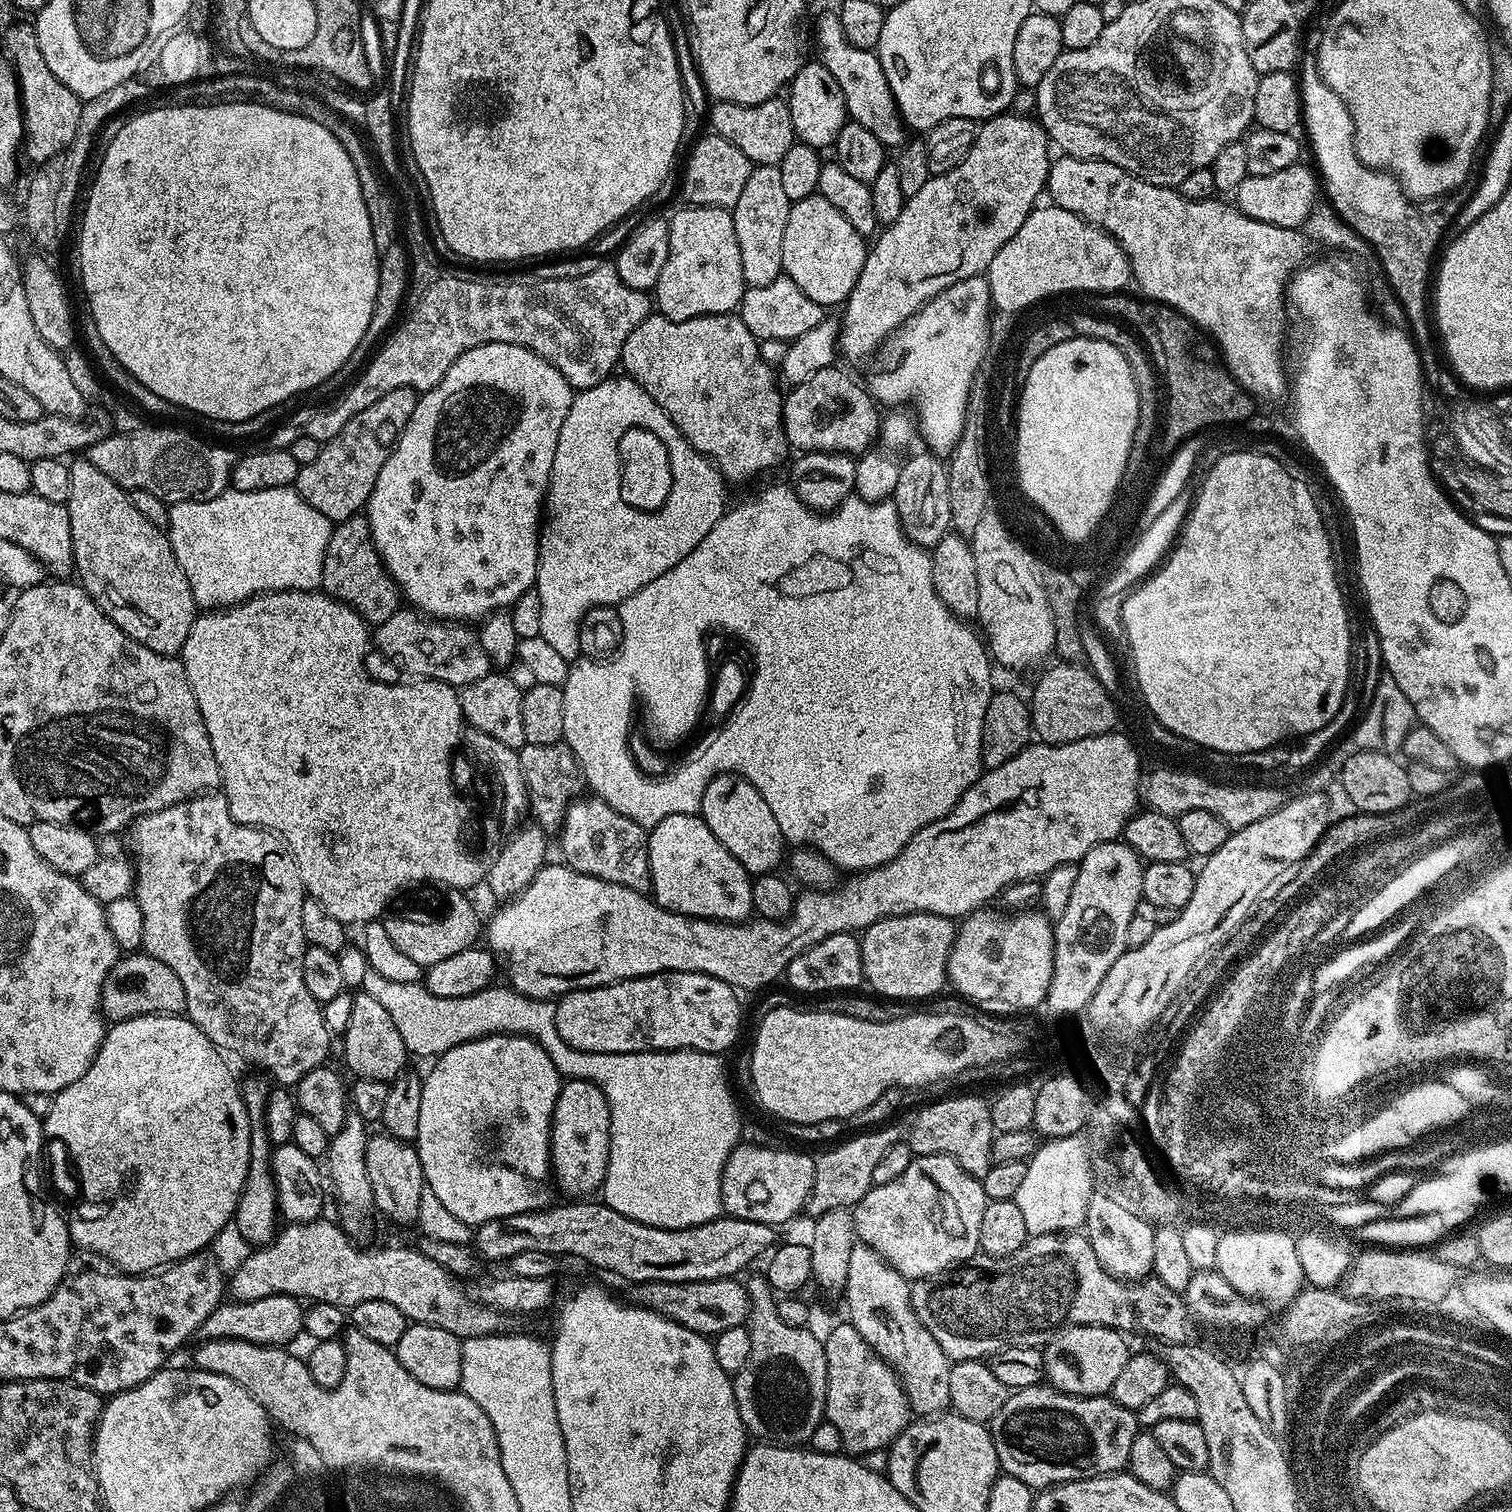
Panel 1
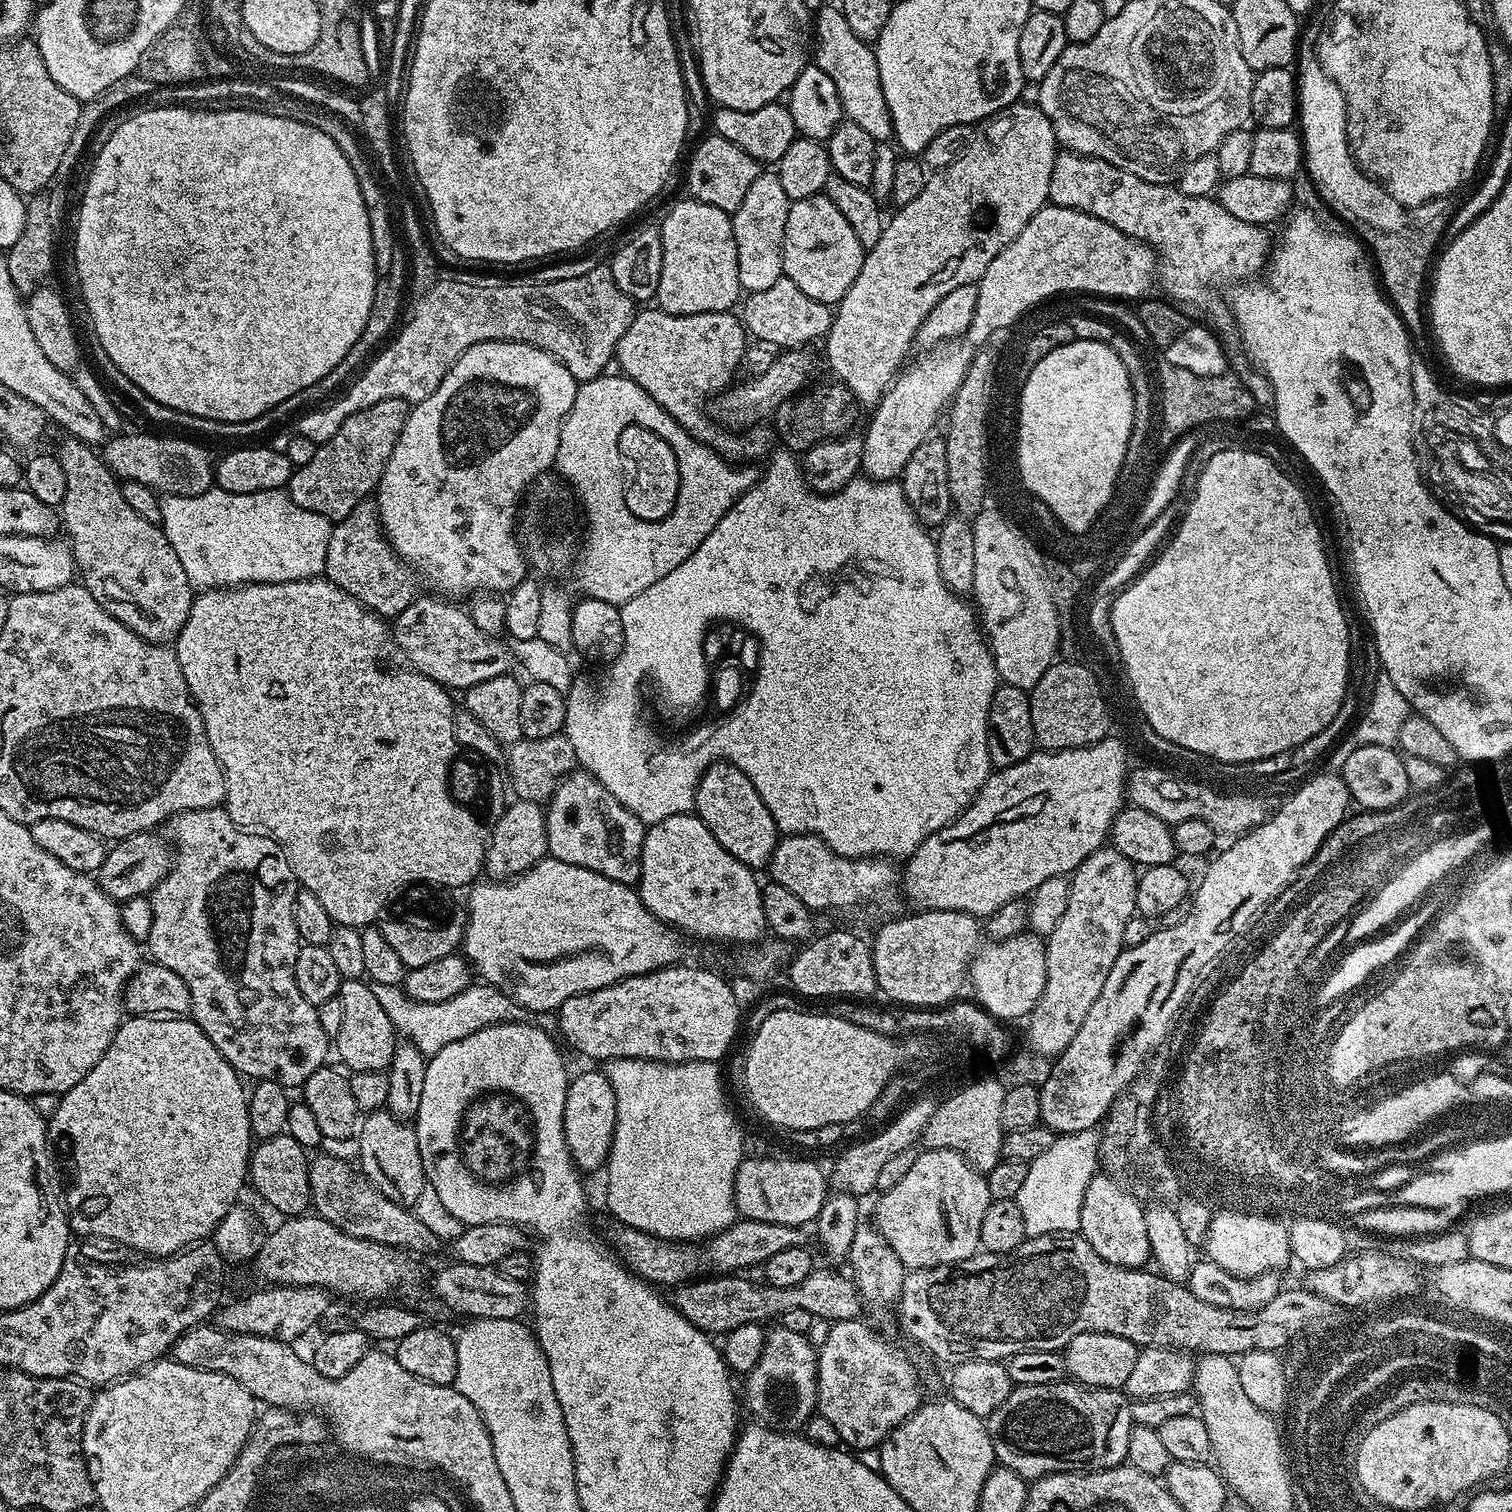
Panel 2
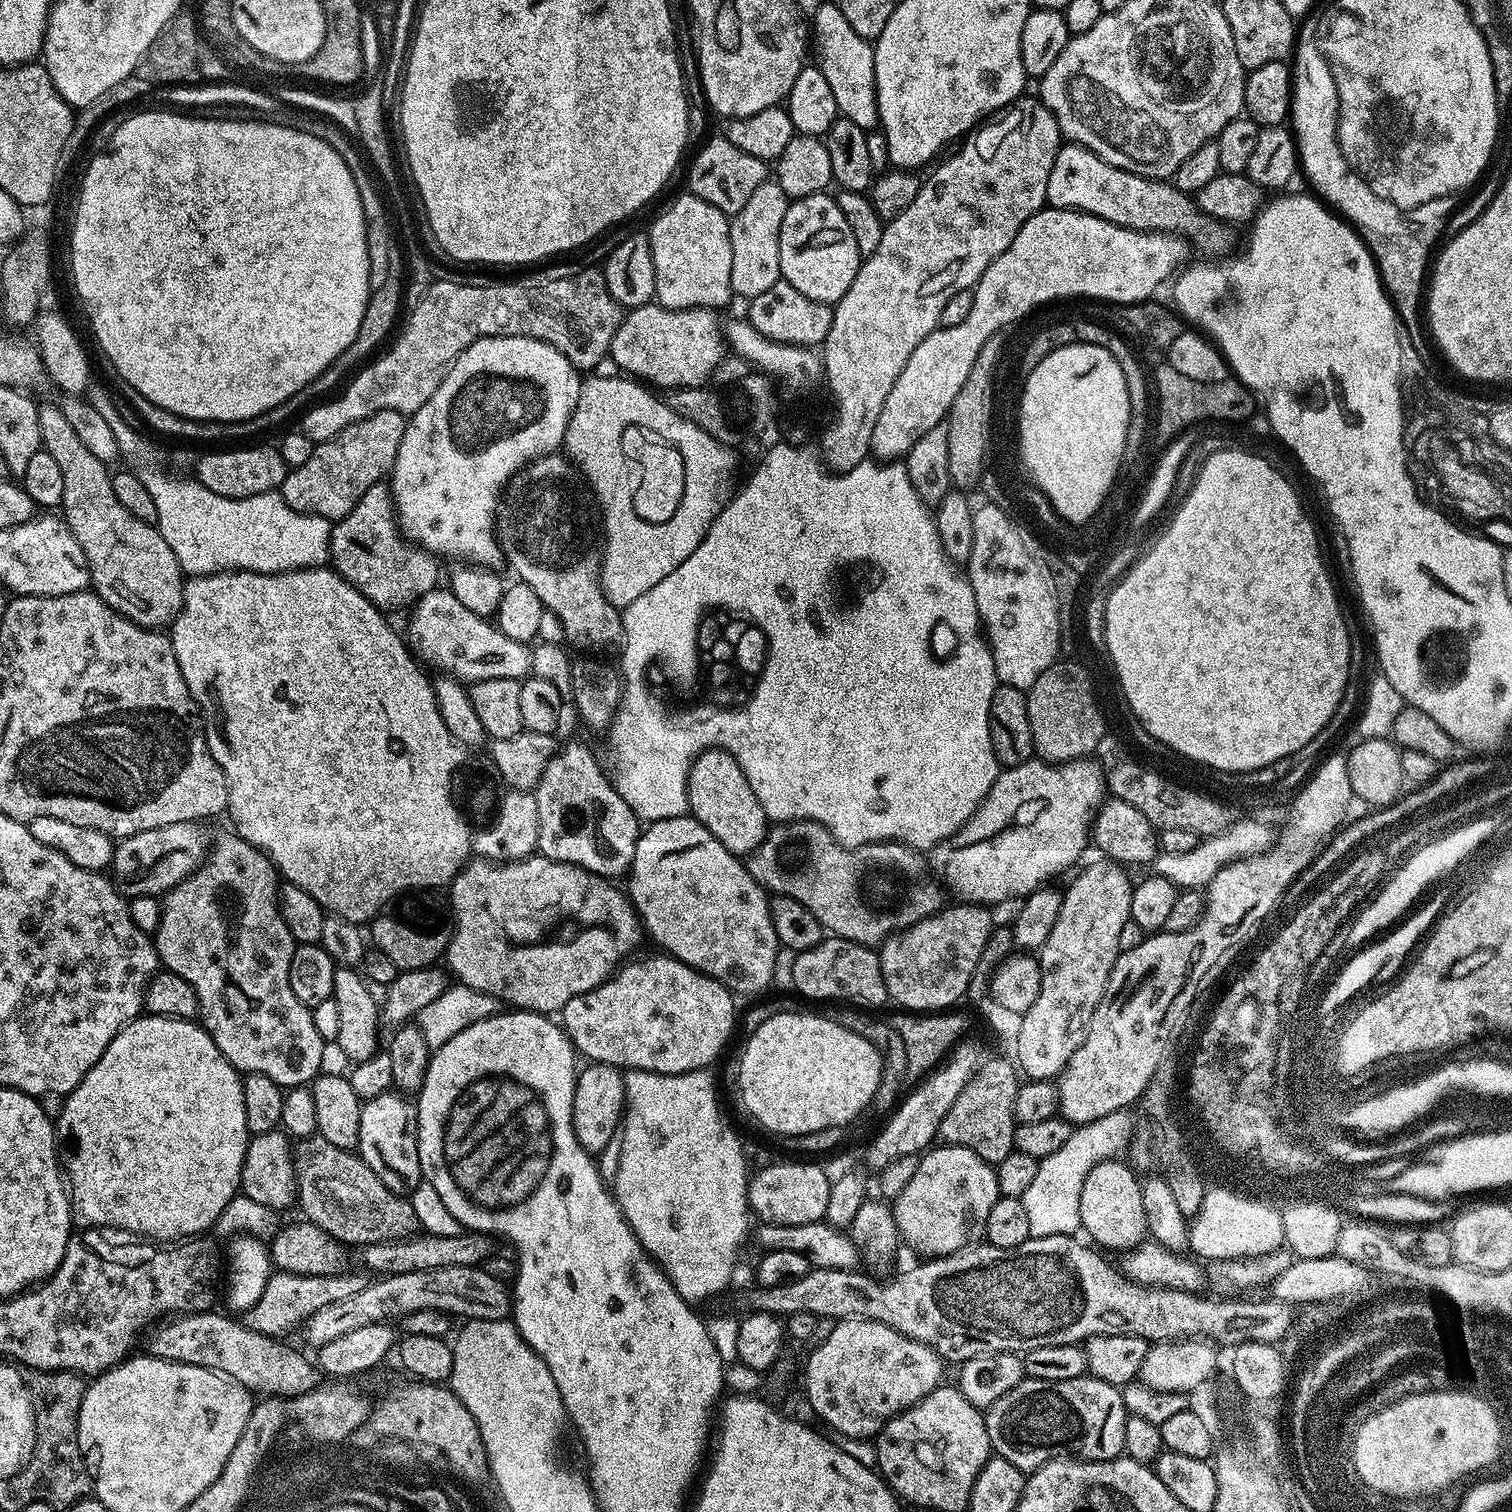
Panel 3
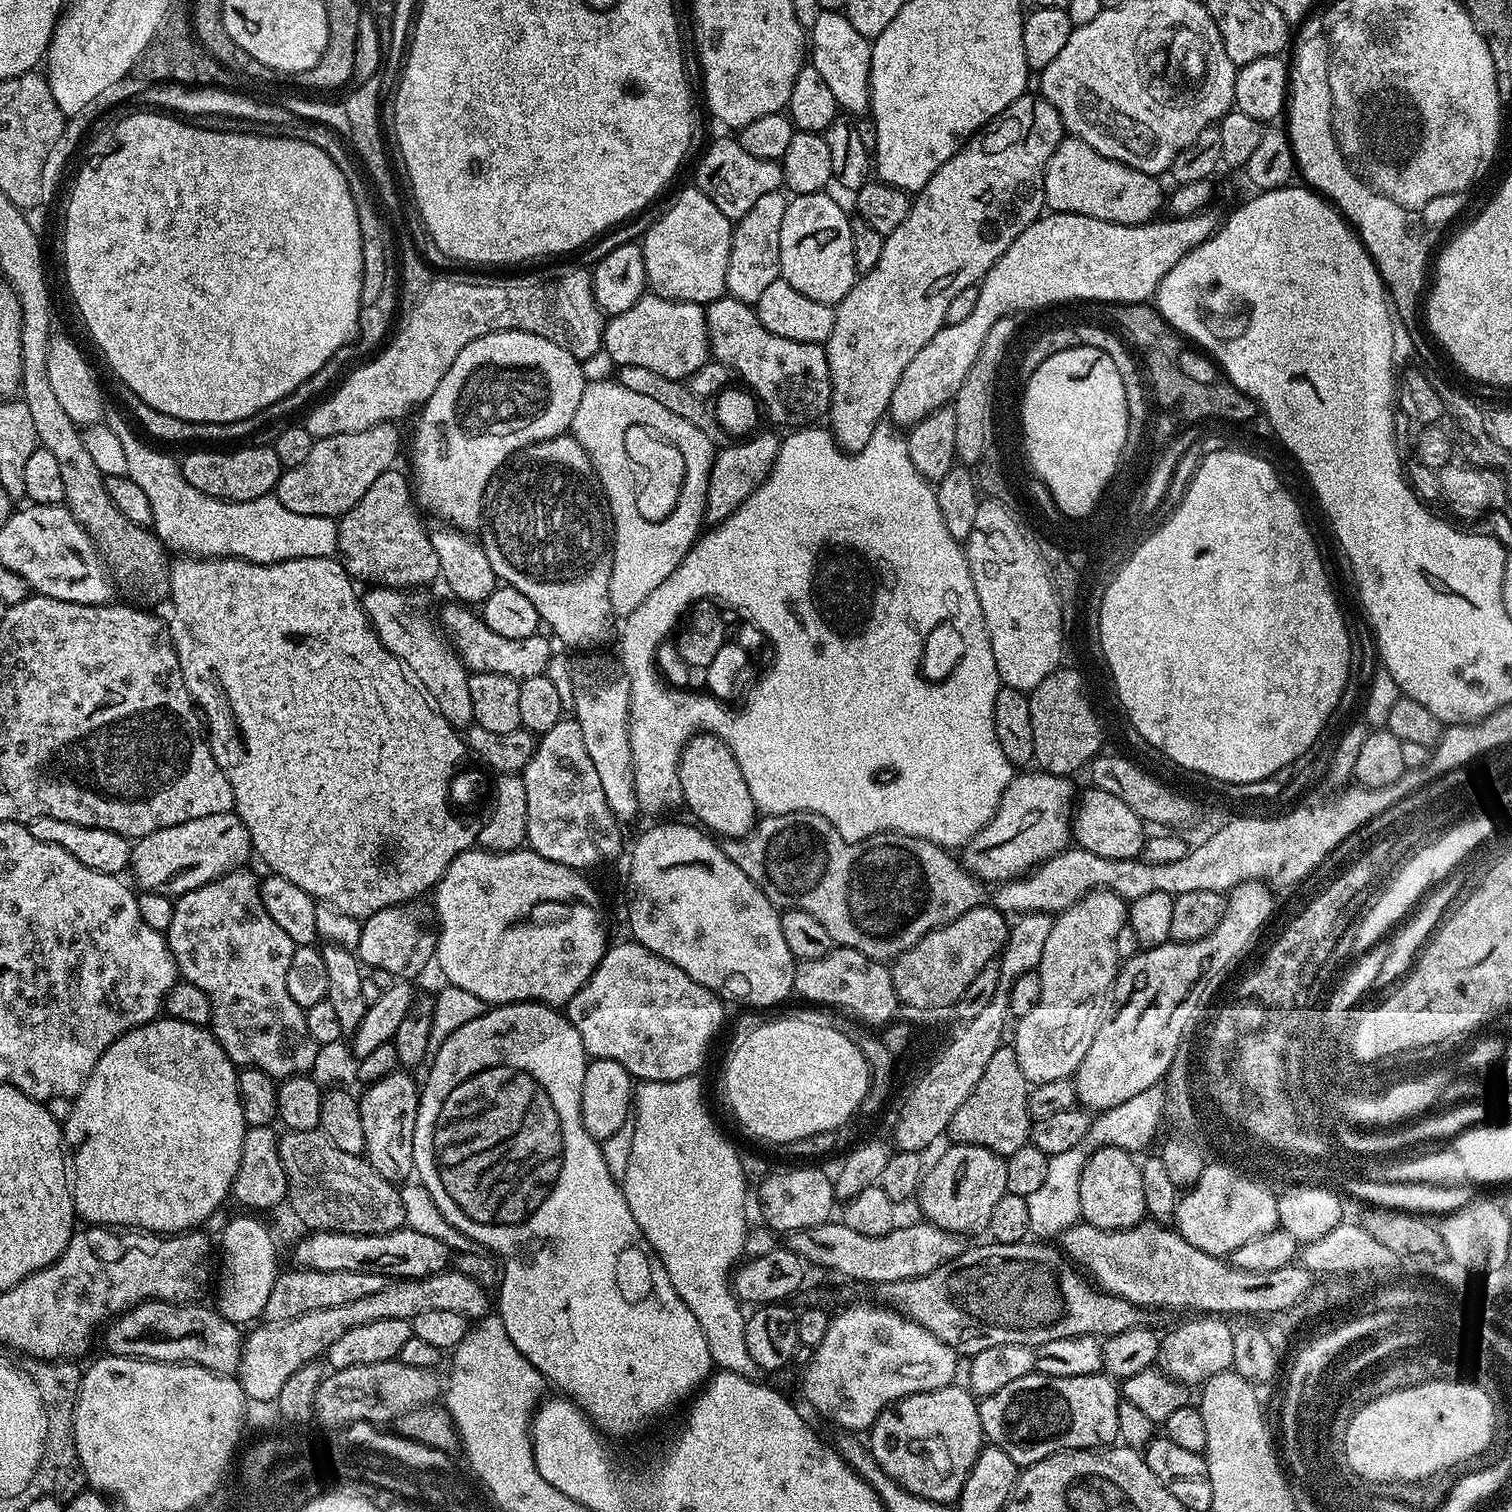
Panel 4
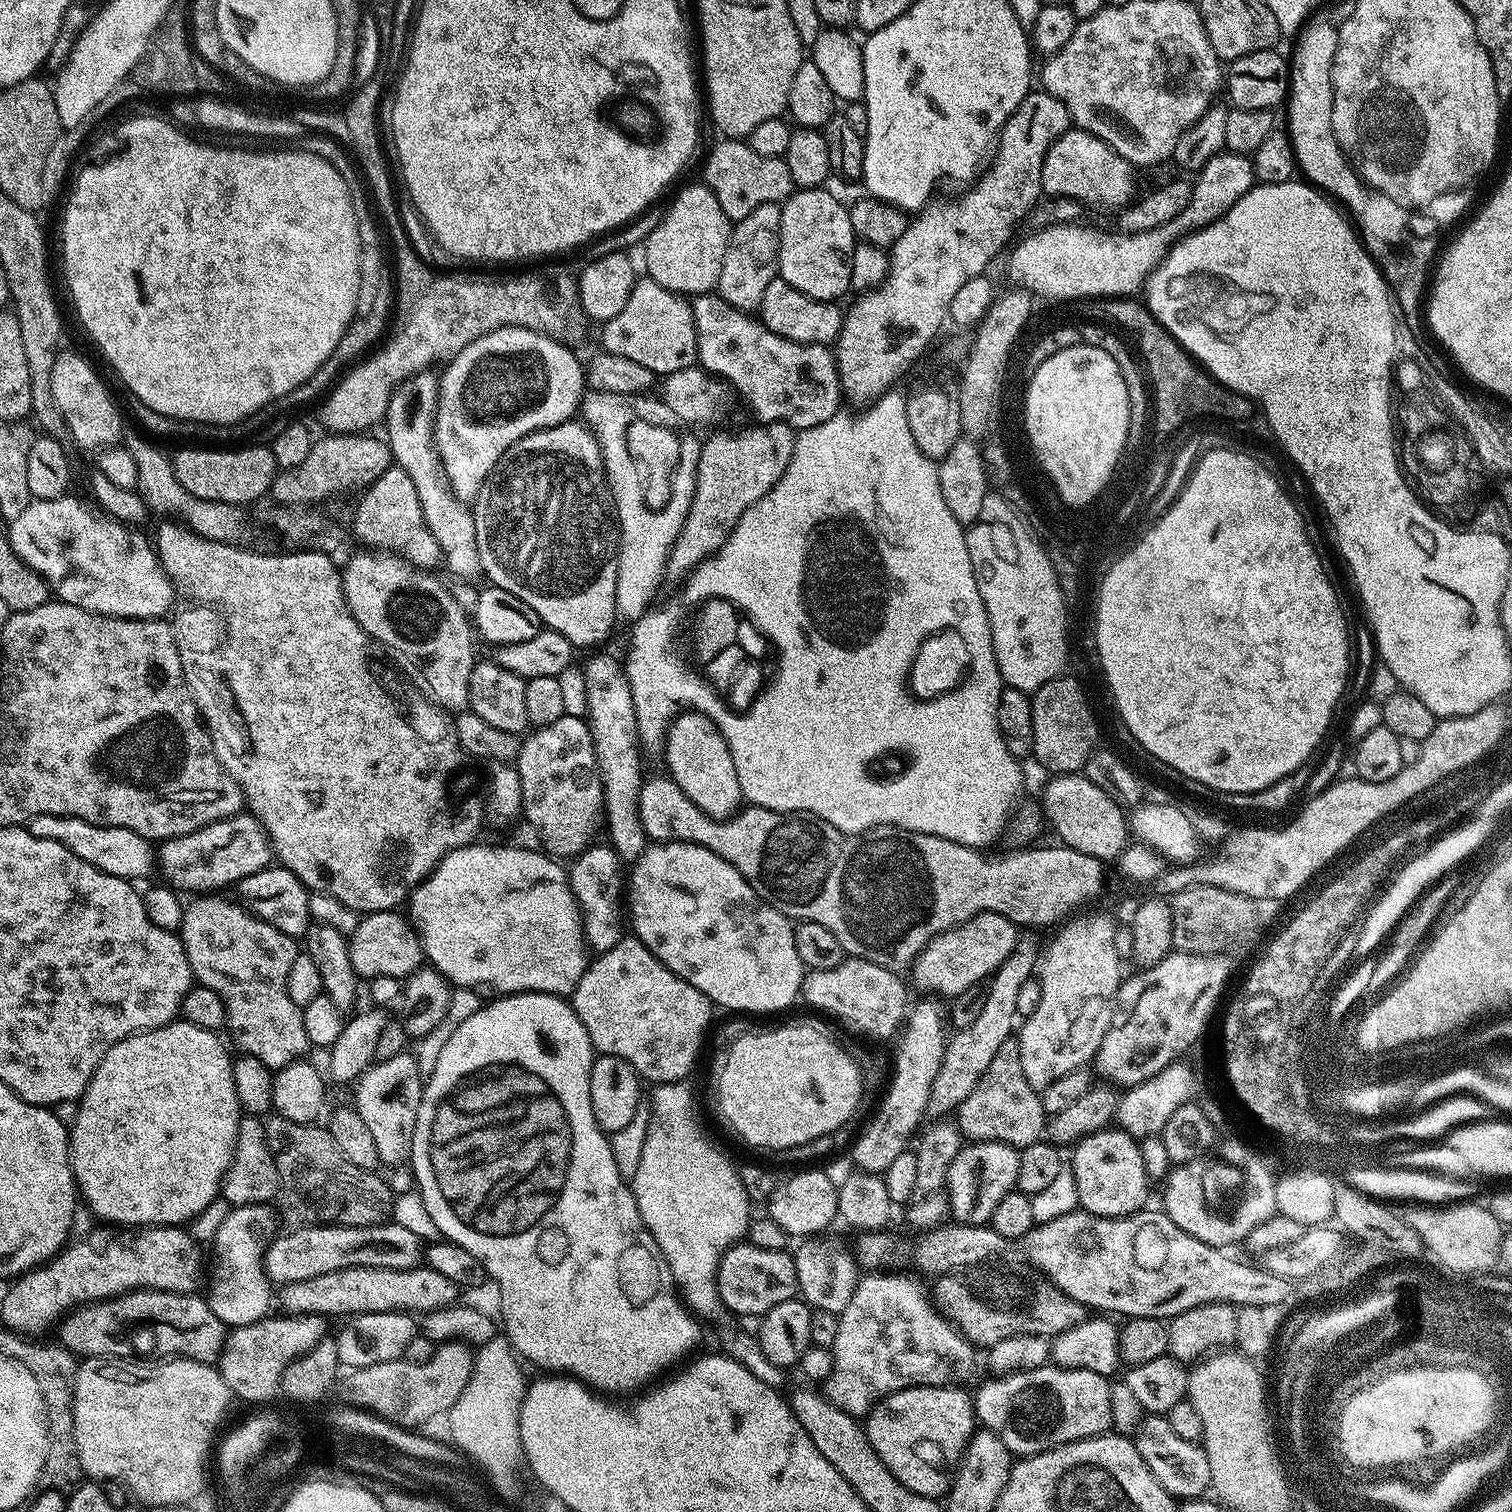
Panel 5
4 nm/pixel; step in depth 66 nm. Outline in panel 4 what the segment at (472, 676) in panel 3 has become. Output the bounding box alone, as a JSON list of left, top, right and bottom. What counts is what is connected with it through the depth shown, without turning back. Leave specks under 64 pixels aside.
[438,602,554,681]

